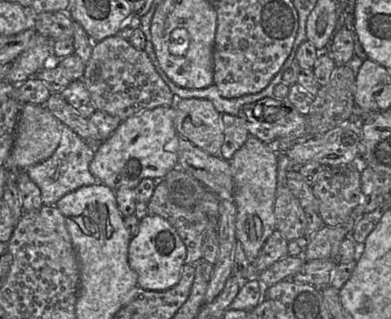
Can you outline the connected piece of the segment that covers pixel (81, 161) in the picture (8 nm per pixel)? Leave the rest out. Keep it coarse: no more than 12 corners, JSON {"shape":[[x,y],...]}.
{"shape":[[62,124],[52,156],[26,169],[43,205],[96,184],[93,148]]}

